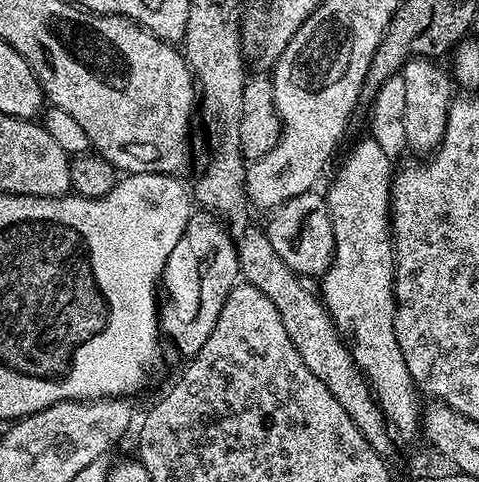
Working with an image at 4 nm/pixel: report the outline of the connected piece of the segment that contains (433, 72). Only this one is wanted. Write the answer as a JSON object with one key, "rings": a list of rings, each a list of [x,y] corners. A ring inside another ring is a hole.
{"rings":[[[411,57],[399,72],[399,82],[404,90],[403,133],[405,146],[410,152],[432,153],[445,136],[449,106],[455,98],[455,83],[450,72],[437,63],[440,62],[433,57]]]}

